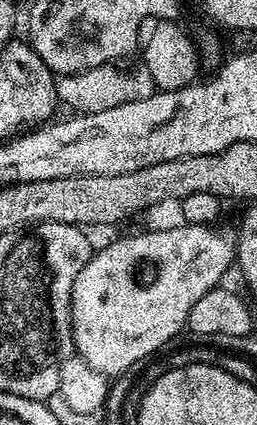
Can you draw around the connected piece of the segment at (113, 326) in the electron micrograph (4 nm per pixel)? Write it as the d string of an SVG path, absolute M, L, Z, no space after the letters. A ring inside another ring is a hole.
M180 223L180 228L159 228L156 232L143 232L140 236L127 236L124 240L115 240L112 244L107 244L103 249L96 251L92 255L91 260L83 267L81 272L77 274L77 278L73 282L71 290L71 310L69 313L69 340L75 343L74 351L89 364L93 366L93 370L97 370L102 376L114 378L120 372L124 372L129 366L140 363L158 353L159 348L163 348L179 331L187 328L187 319L189 318L189 310L193 310L193 306L197 306L200 298L205 298L205 294L209 294L209 290L220 287L223 275L230 268L233 268L233 261L237 256L237 240L234 235L226 236L223 232L218 232L218 227L208 226L205 224L188 224Z

